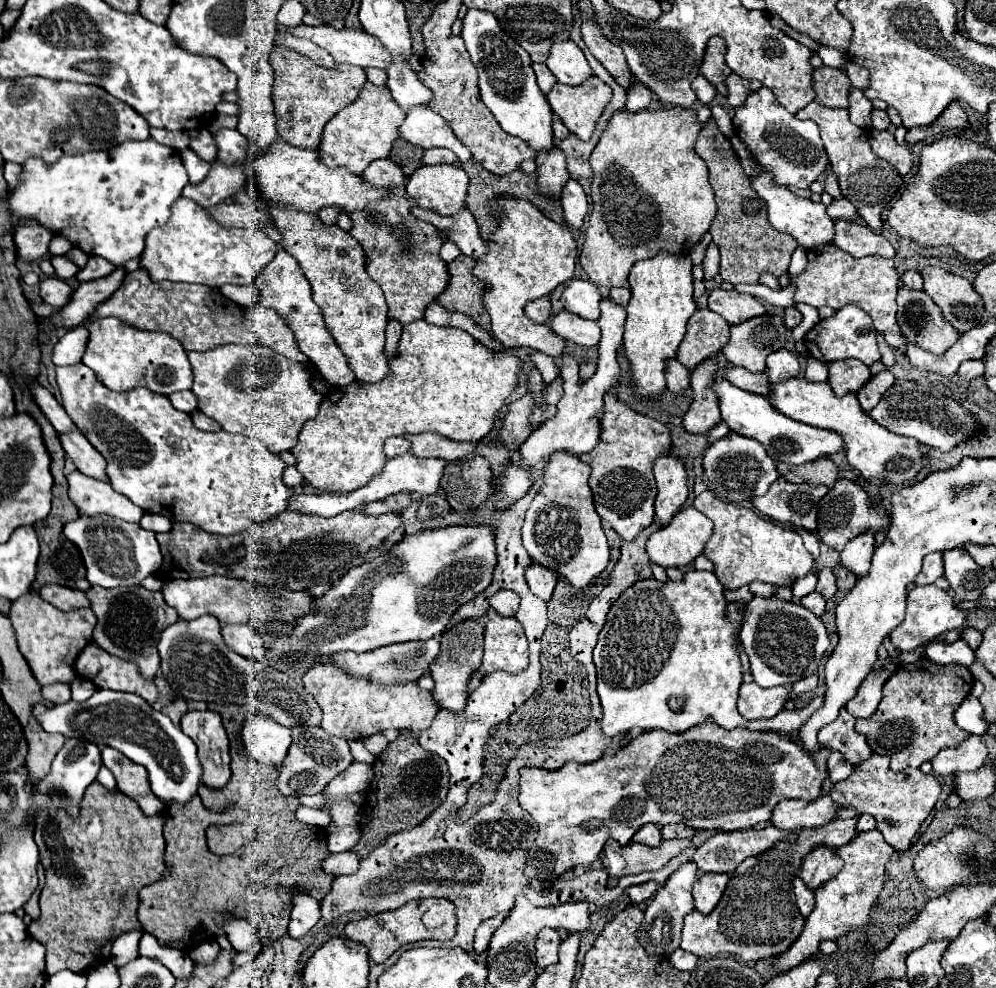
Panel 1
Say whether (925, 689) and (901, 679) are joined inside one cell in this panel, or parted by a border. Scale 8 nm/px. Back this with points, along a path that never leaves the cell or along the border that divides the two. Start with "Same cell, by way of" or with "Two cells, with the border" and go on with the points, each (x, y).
Same cell, by way of (914, 685)

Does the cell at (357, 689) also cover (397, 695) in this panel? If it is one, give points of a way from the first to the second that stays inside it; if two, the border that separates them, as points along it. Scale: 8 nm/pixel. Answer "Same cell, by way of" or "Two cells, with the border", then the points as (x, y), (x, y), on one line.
Same cell, by way of (377, 696)

